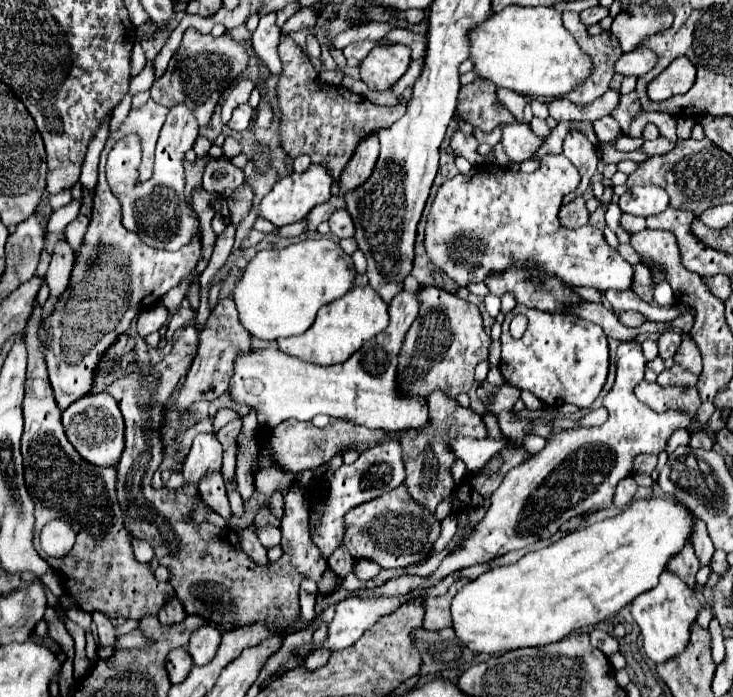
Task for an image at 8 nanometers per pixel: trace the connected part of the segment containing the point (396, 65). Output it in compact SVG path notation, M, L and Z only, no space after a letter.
M378 44L360 62L360 78L368 88L384 90L396 84L410 64L410 48L404 44Z

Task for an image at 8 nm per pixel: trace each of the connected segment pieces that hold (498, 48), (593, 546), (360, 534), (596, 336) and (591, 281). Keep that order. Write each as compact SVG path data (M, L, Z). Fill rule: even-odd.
M506 6L478 26L470 42L470 58L474 60L478 76L518 94L528 92L540 96L548 92L552 96L564 96L584 84L594 70L592 58L580 50L576 40L562 26L560 12L554 8Z
M642 498L642 500L632 500L620 514L616 514L614 518L606 518L602 522L592 524L590 528L584 530L576 530L568 536L562 536L560 540L552 542L550 546L546 546L544 550L536 550L536 552L528 552L524 554L518 562L508 564L508 566L494 566L492 570L484 572L482 576L478 576L476 580L468 582L452 600L452 620L454 620L454 630L458 632L458 638L474 652L506 652L506 650L516 650L516 648L526 648L526 646L544 646L544 644L552 644L558 642L562 638L566 638L570 632L576 632L580 628L586 626L596 626L608 618L612 618L614 614L618 614L626 604L630 604L636 596L640 596L642 592L648 592L650 588L654 588L658 584L660 574L666 570L668 560L674 558L686 544L690 544L692 540L692 532L694 532L694 524L696 524L696 516L692 514L692 510L688 510L682 502L672 500L672 498Z
M402 484L380 498L352 508L346 514L344 544L356 560L366 558L382 568L406 568L420 562L430 552L438 534L440 522L434 518L434 514L426 514L426 510L416 504L410 494L406 494L406 486Z
M516 306L506 314L502 322L502 360L500 370L508 384L518 390L528 390L548 406L574 404L578 408L590 406L608 374L608 342L598 324L586 322L570 314L546 314L526 306ZM514 314L528 316L528 328L520 340L514 340L508 332Z
M562 154L544 156L540 168L532 174L498 164L482 164L468 174L456 174L438 188L432 202L426 222L426 252L460 286L484 282L486 274L502 272L512 262L528 262L526 266L538 266L572 286L588 286L602 292L608 288L626 290L630 288L632 264L606 244L602 230L592 224L568 230L558 222L562 196L572 192L578 182L578 170ZM464 238L474 238L476 242L462 244ZM472 254L480 264L470 264Z

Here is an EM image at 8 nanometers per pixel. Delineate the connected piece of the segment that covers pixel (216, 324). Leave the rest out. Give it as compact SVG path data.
M220 300L200 334L198 354L192 362L192 368L190 368L182 388L178 390L178 394L174 398L174 404L178 406L178 410L186 410L194 402L200 402L200 400L214 400L224 390L228 390L232 374L234 374L236 358L250 350L252 350L252 334L242 326L236 304L232 300Z

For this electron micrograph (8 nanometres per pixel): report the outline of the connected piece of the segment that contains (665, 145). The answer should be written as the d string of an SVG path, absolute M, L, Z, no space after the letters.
M658 138L658 140L652 140L652 142L644 142L642 144L642 152L644 154L648 154L648 156L654 156L654 154L666 154L666 152L670 152L674 148L674 144L672 142L668 142L666 138Z

